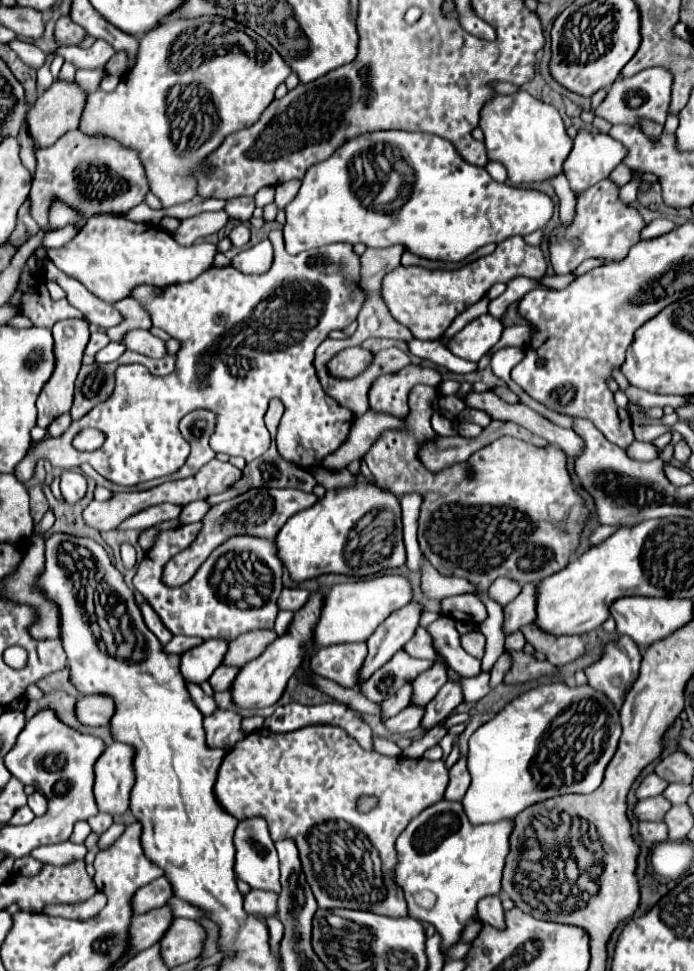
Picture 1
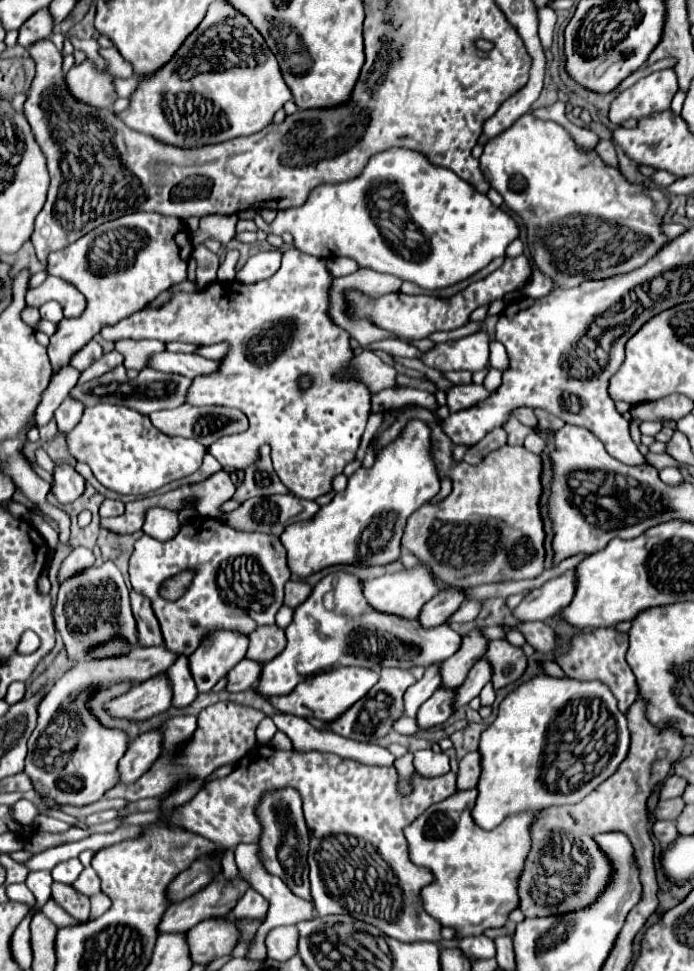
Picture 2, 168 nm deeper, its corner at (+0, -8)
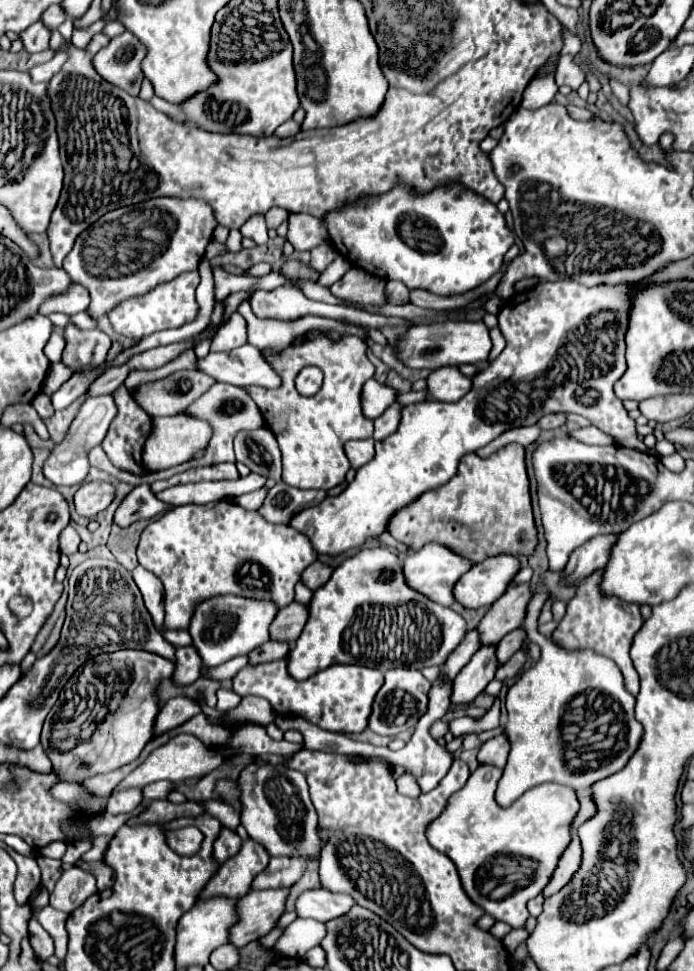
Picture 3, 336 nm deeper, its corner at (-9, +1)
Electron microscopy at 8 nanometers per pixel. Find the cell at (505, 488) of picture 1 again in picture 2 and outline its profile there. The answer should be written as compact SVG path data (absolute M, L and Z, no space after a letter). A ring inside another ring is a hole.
M405 404L399 408L395 422L385 428L375 444L375 454L401 436L403 428L411 420L425 420L431 426L433 460L440 478L449 476L453 482L451 494L437 506L421 506L407 520L403 546L411 550L431 572L451 586L481 586L507 580L531 580L545 570L545 530L539 500L543 494L541 456L525 450L523 446L501 446L487 454L481 464L471 466L467 462L453 460L453 442L441 432L435 416L417 404Z

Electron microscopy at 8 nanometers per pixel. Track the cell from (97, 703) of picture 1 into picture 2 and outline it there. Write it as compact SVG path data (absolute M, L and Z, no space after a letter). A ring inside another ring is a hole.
M159 674L151 680L135 684L129 692L109 700L105 704L105 710L113 718L147 720L169 710L171 696L173 696L173 690L167 674Z

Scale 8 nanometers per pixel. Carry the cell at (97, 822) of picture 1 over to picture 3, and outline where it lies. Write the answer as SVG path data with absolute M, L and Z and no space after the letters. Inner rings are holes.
M130 787L130 789L122 789L122 791L114 791L108 799L108 807L106 811L112 815L118 813L130 813L134 811L142 801L142 789L138 787Z

